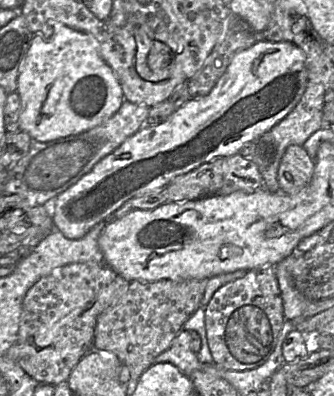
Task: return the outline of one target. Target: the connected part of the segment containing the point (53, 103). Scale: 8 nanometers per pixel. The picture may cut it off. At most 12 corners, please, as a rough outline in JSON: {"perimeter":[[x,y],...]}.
{"perimeter":[[34,34],[20,129],[39,142],[92,129],[125,100],[96,39]]}

